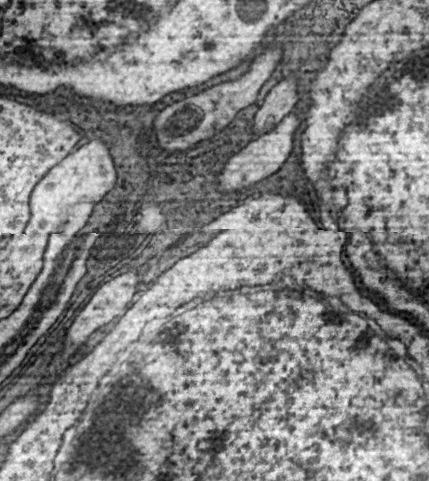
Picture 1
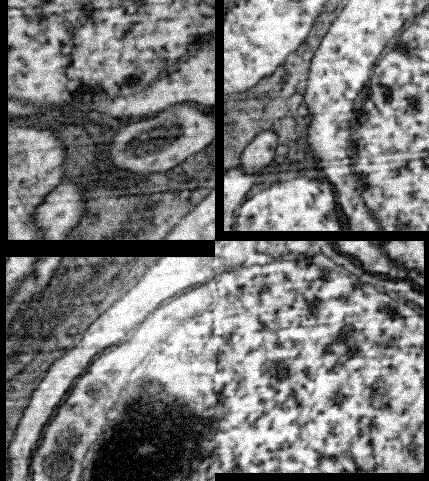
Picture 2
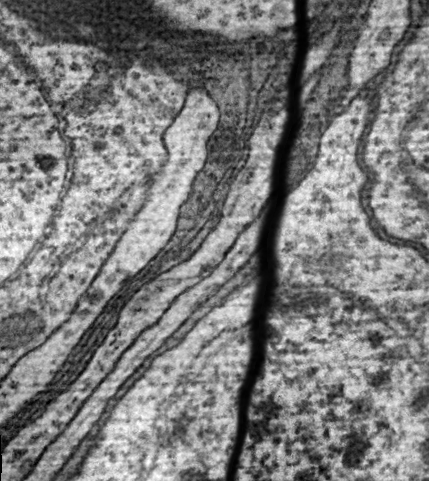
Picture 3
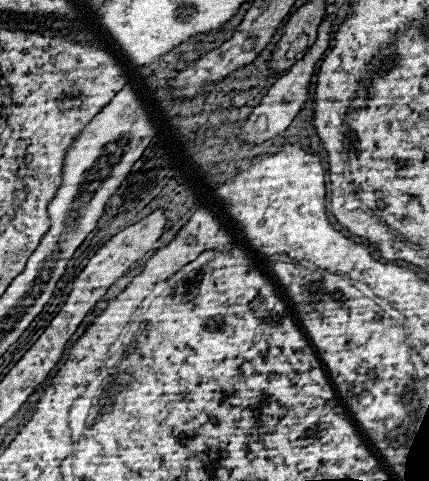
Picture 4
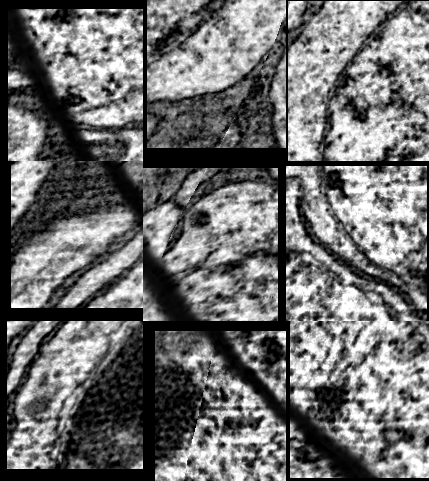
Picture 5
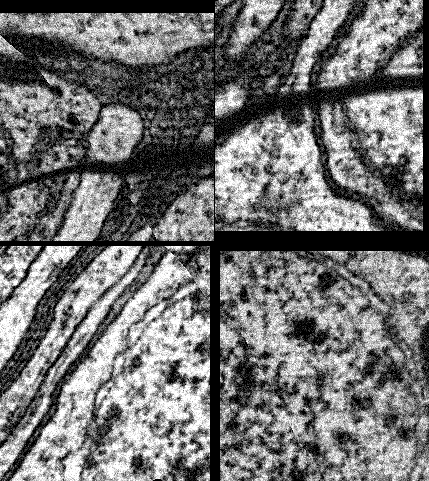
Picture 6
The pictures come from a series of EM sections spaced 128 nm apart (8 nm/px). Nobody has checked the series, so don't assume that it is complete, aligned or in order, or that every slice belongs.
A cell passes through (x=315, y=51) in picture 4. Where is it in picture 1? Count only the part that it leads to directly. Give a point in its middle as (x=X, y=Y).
(x=259, y=160)

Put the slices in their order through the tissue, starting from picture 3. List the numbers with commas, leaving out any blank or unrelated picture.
3, 6, 4, 1, 2, 5

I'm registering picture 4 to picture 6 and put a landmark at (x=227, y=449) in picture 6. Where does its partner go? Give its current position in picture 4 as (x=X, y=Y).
(x=224, y=418)

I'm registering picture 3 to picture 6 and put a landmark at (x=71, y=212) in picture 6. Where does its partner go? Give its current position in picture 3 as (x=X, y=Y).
(x=132, y=217)

